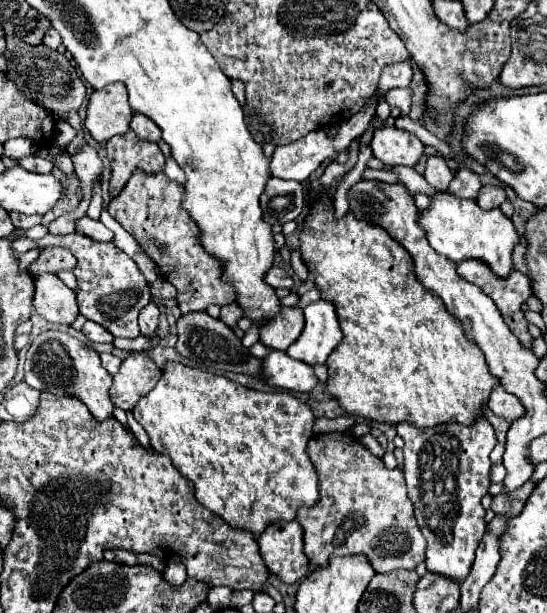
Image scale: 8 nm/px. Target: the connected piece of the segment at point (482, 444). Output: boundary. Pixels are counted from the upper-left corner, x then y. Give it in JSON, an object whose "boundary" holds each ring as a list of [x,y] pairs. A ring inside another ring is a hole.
{"boundary":[[[479,416],[475,424],[471,426],[463,426],[457,422],[445,422],[445,424],[431,426],[431,428],[415,428],[409,422],[399,422],[395,428],[397,428],[397,434],[405,440],[403,472],[405,472],[405,482],[407,482],[407,496],[415,506],[417,524],[427,540],[427,560],[425,560],[427,570],[461,584],[471,570],[475,550],[487,526],[481,498],[487,494],[487,488],[491,484],[489,482],[489,468],[491,468],[489,454],[493,446],[497,444],[493,426],[483,416]]]}

